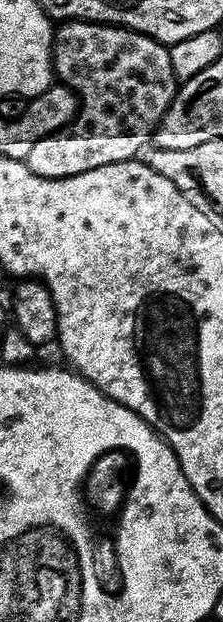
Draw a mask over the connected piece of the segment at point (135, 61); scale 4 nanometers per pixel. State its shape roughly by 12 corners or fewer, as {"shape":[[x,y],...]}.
{"shape":[[68,19],[56,79],[77,117],[23,159],[66,178],[132,161],[177,93],[170,49]]}

